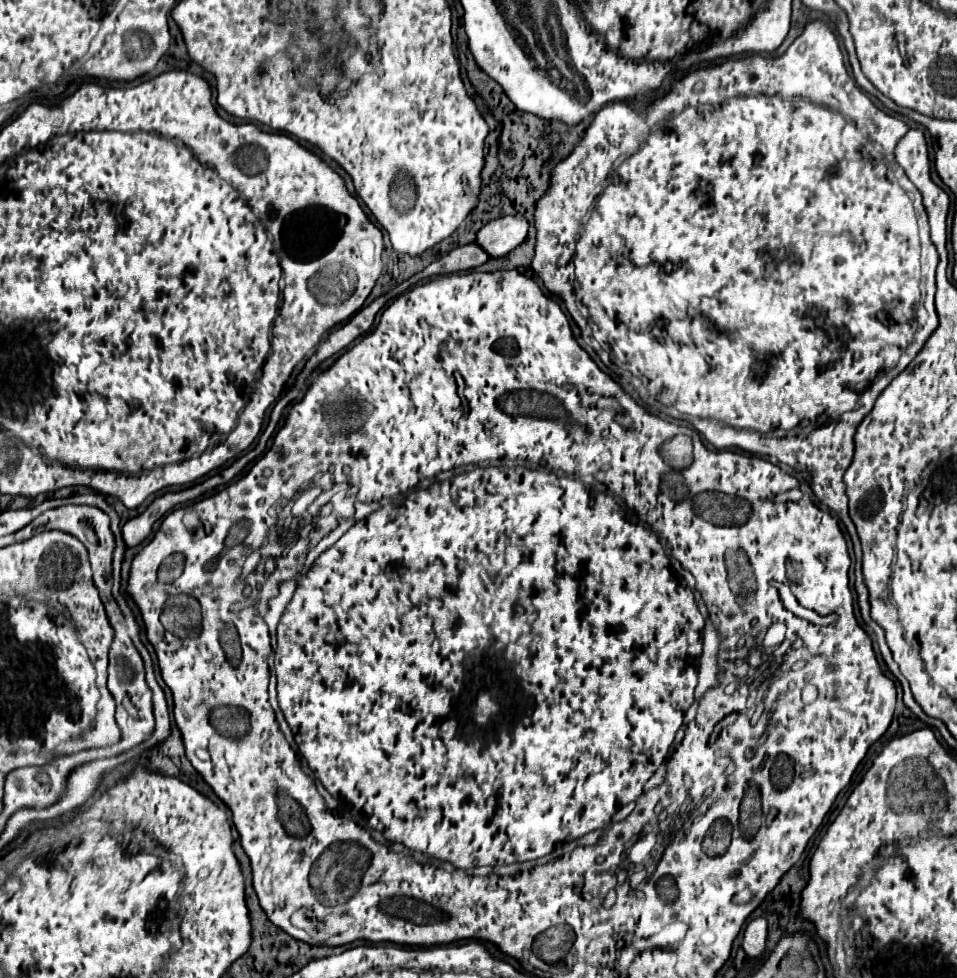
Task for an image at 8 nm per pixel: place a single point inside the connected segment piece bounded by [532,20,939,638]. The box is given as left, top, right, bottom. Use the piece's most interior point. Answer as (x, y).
(754, 244)

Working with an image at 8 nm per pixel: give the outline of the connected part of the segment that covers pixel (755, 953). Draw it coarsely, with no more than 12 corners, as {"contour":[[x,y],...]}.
{"contour":[[754,918],[744,930],[742,950],[758,958],[766,948],[766,920]]}

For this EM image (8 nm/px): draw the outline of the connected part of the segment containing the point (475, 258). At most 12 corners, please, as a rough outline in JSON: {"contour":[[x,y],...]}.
{"contour":[[478,244],[458,246],[422,272],[417,282],[434,274],[466,272],[488,260]]}

